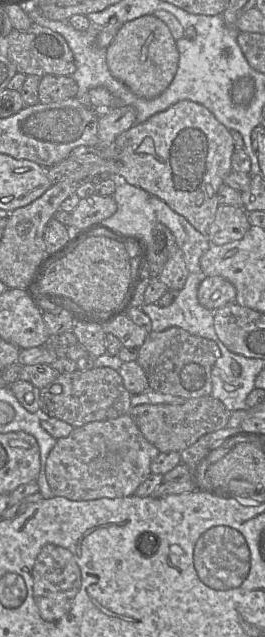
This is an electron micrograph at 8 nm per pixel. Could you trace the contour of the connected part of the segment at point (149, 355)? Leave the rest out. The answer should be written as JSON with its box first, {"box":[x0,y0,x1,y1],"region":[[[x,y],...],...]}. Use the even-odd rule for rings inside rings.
{"box":[136,326,220,399],"region":[[[172,326],[161,332],[148,332],[144,343],[138,348],[136,361],[143,368],[151,390],[191,399],[211,395],[211,370],[219,357],[220,350],[213,340]]]}

